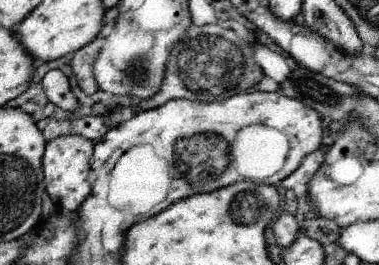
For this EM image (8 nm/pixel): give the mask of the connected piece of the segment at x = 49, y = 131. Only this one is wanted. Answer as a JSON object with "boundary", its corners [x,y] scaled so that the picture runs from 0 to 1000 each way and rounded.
{"boundary":[[[216,438],[206,453],[106,453],[95,460],[95,483],[116,506],[121,536],[158,513],[216,513],[248,543],[290,491],[274,475],[264,438]]]}

